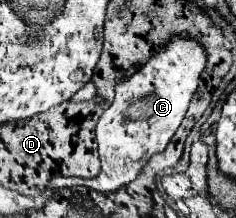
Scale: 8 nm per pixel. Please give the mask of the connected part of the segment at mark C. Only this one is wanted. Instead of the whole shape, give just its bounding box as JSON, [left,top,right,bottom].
[81,35,207,191]

